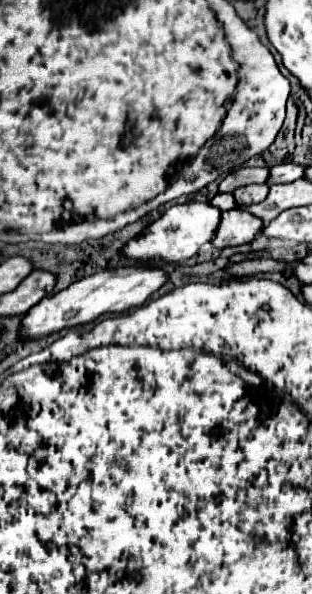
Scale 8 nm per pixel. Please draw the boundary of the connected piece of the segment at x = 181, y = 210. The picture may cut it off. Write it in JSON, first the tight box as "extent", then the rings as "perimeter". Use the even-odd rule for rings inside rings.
{"extent":[123,202,221,262],"perimeter":[[[187,202],[187,204],[175,204],[171,206],[159,220],[155,220],[151,226],[145,228],[145,232],[135,240],[127,242],[123,248],[123,254],[133,260],[149,260],[149,258],[163,258],[167,262],[185,262],[193,258],[199,248],[215,236],[215,230],[219,228],[221,212],[219,208],[211,206],[209,202]]]}

